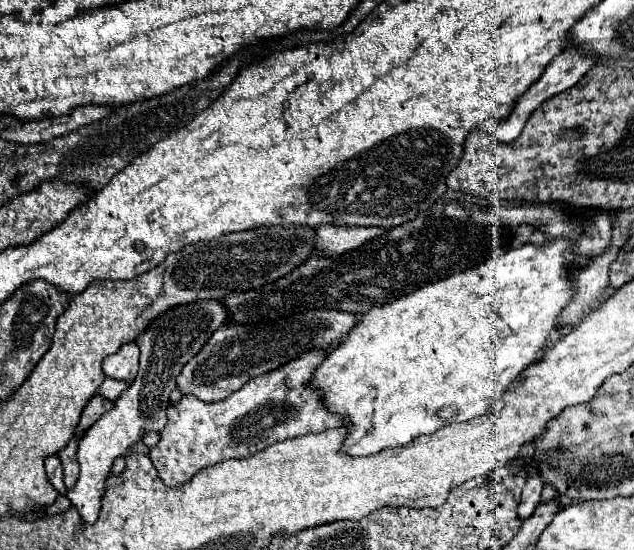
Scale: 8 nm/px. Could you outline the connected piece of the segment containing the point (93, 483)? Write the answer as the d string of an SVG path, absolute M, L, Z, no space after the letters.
M209 299L209 301L195 301L187 305L175 305L167 313L153 319L143 333L135 337L135 343L141 349L139 357L139 373L135 381L125 389L111 411L107 411L79 441L79 467L81 475L73 489L67 491L67 497L75 507L79 507L79 513L85 523L97 521L105 479L111 471L111 465L117 457L125 455L127 449L141 441L143 433L147 431L161 431L163 423L167 421L167 399L169 393L175 389L175 377L179 375L179 369L199 353L199 349L205 345L205 341L229 319L227 307L221 299Z

